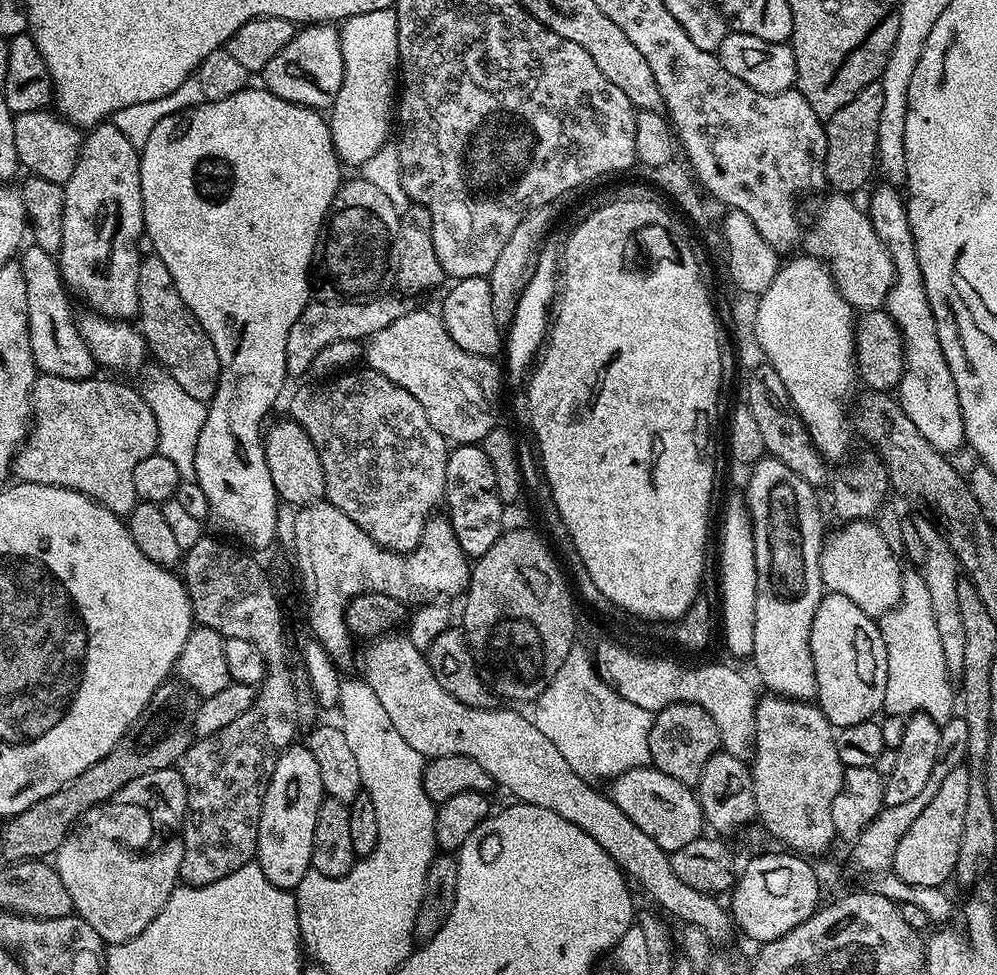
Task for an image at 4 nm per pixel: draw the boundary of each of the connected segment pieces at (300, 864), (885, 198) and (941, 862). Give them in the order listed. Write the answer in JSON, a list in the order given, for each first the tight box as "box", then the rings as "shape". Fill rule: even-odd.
[{"box":[254,743,324,890],"shape":[[[293,743],[278,758],[278,766],[274,766],[258,822],[254,860],[260,865],[262,874],[274,882],[274,886],[294,890],[312,868],[314,822],[318,822],[318,806],[322,806],[324,799],[322,774],[314,754],[310,754],[303,743]]]},{"box":[867,187,966,454],"shape":[[[883,187],[871,189],[867,213],[896,271],[886,310],[890,318],[894,318],[904,339],[904,373],[898,385],[898,399],[902,410],[906,410],[906,418],[918,426],[918,434],[922,434],[922,438],[926,438],[934,450],[953,454],[966,444],[958,386],[954,386],[954,374],[950,374],[950,366],[946,366],[946,354],[942,354],[942,342],[938,342],[938,326],[934,322],[934,310],[930,310],[926,286],[922,282],[922,270],[908,221],[905,197],[901,193],[899,196],[895,187]]]},{"box":[891,766,970,888],"shape":[[[964,766],[950,770],[938,794],[934,794],[926,810],[922,810],[921,816],[910,825],[910,830],[902,834],[902,842],[898,842],[898,850],[894,850],[891,866],[891,871],[902,878],[902,882],[910,882],[910,886],[944,888],[947,880],[953,879],[962,841],[966,802],[969,800],[970,776],[968,768]]]}]

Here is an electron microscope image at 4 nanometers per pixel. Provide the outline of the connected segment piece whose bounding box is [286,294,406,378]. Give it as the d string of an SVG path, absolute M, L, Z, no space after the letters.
M384 294L379 298L365 300L363 302L310 302L298 314L298 322L290 326L290 338L286 338L286 366L289 377L295 378L303 372L307 373L312 367L314 358L330 342L339 340L354 340L364 342L371 338L378 330L386 330L390 322L402 318L406 311L406 305L399 300L401 297Z

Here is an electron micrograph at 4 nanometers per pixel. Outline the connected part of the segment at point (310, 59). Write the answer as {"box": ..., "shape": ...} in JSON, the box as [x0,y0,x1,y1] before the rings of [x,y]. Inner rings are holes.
{"box":[262,23,342,110],"shape":[[[331,23],[309,24],[297,31],[296,37],[270,62],[266,62],[262,73],[263,87],[286,102],[301,104],[317,110],[331,109],[334,98],[338,98],[338,90],[342,90],[342,46],[340,45],[340,29]]]}

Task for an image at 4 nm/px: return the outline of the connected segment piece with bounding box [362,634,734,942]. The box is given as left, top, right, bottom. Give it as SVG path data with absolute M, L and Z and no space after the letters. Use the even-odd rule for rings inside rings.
M396 634L381 635L369 643L372 645L364 652L362 676L368 681L370 690L378 694L378 702L382 702L382 710L386 710L390 722L394 722L394 730L398 730L398 734L402 734L402 738L406 738L406 742L410 742L410 746L418 750L418 754L426 758L438 756L474 758L474 762L478 762L478 766L482 766L482 770L490 774L493 785L500 787L501 784L519 803L554 810L554 814L566 818L566 822L590 834L590 838L594 838L594 842L598 842L598 846L602 846L602 850L606 850L606 854L614 858L614 862L625 877L633 881L636 879L652 895L657 909L669 908L680 922L702 926L702 930L706 930L706 934L713 942L720 942L734 932L734 921L729 909L725 905L723 908L717 897L707 896L702 894L702 890L693 890L690 886L686 886L686 882L682 882L682 878L674 874L671 855L664 852L662 846L658 846L658 842L650 838L650 834L645 834L638 826L634 826L634 822L630 822L630 818L626 818L626 814L618 810L611 795L604 793L603 796L596 789L599 787L593 786L583 776L579 776L570 766L570 762L562 758L558 746L554 746L554 742L550 742L550 738L546 738L546 734L538 730L535 719L528 717L527 720L522 713L511 712L508 708L495 708L495 706L475 708L458 702L458 698L446 694L446 690L438 686L438 678L434 678L434 670L430 670L427 655L416 649L414 642L410 642L407 635L392 635Z

